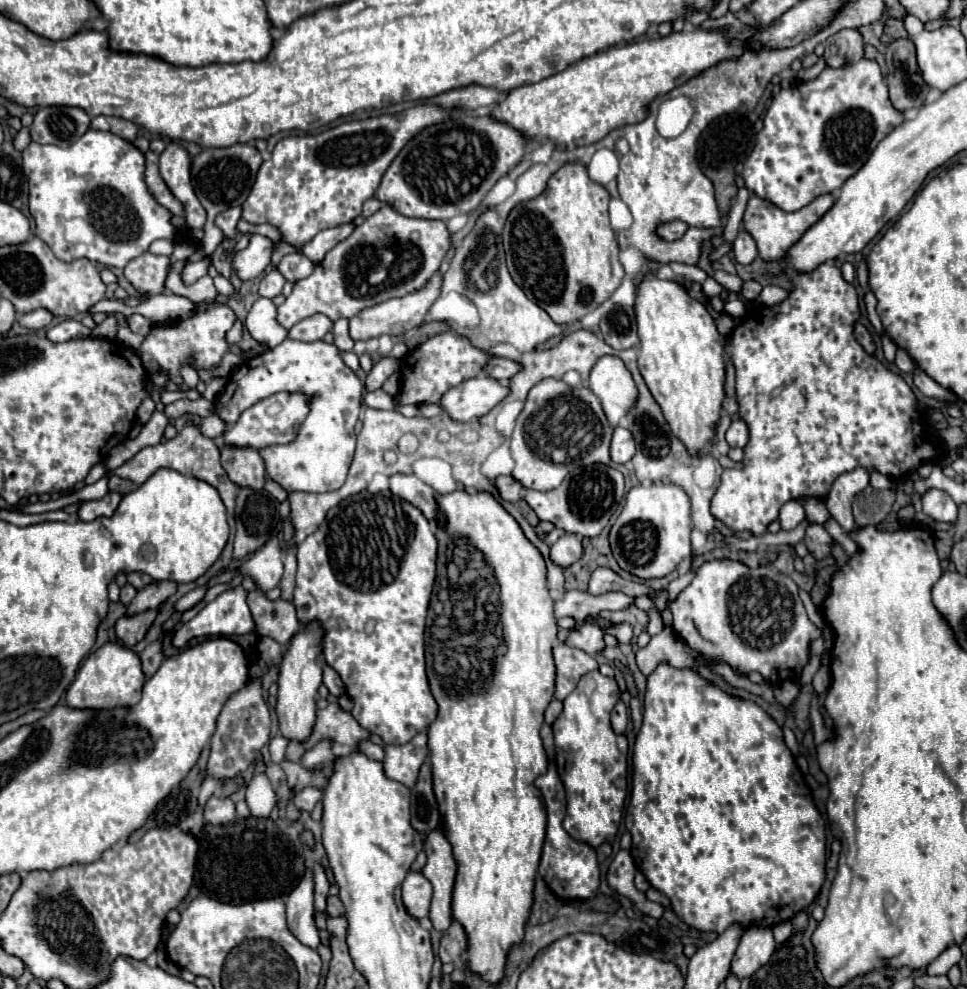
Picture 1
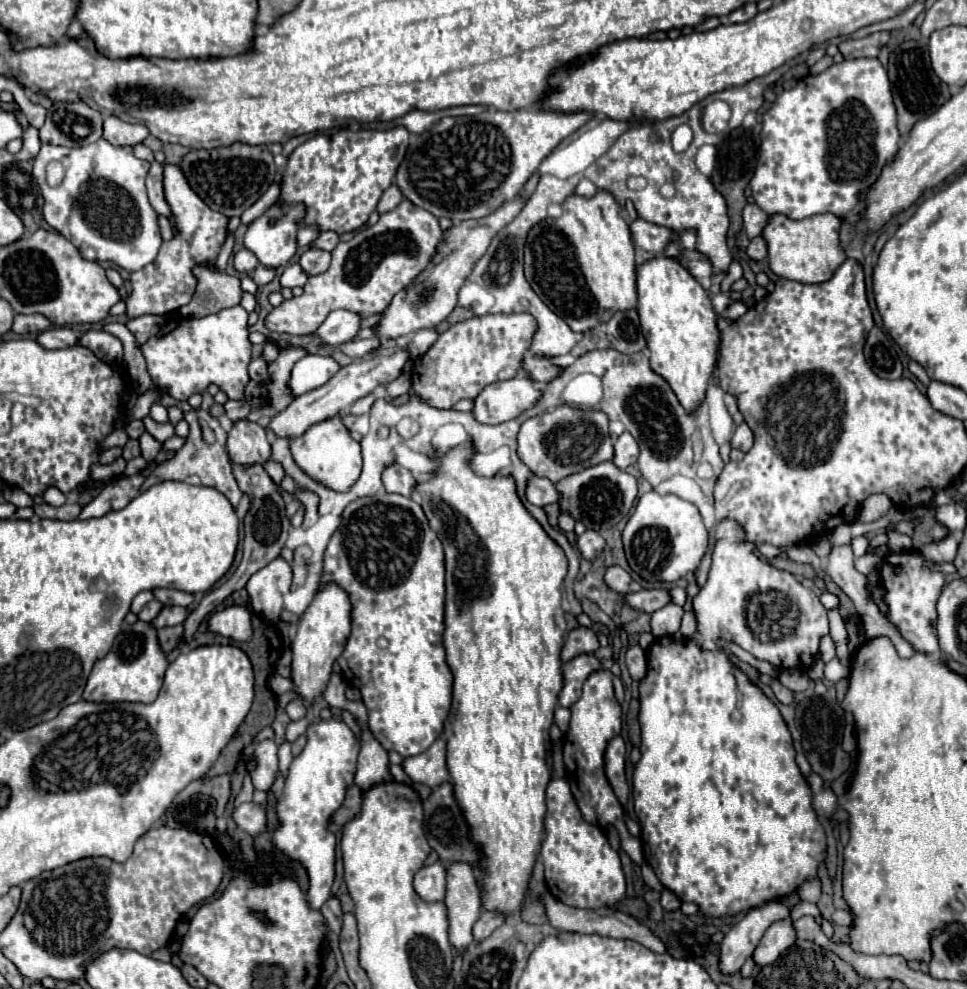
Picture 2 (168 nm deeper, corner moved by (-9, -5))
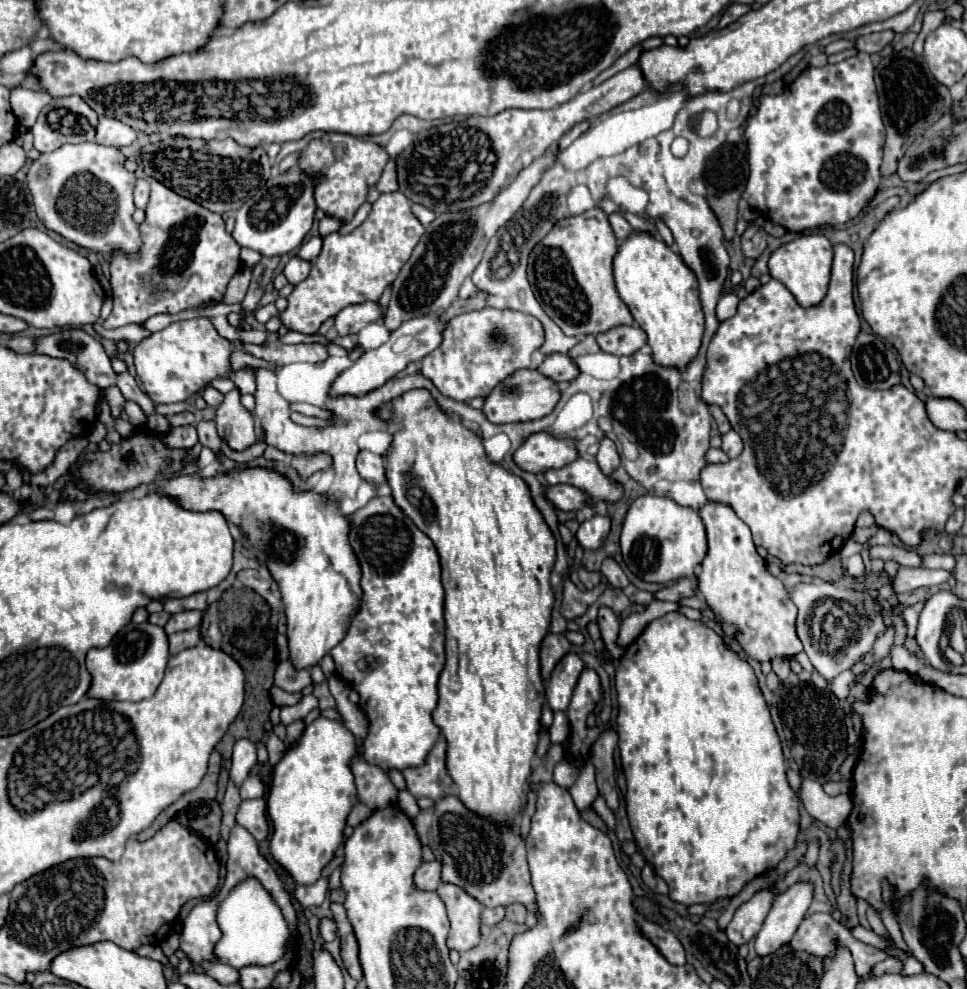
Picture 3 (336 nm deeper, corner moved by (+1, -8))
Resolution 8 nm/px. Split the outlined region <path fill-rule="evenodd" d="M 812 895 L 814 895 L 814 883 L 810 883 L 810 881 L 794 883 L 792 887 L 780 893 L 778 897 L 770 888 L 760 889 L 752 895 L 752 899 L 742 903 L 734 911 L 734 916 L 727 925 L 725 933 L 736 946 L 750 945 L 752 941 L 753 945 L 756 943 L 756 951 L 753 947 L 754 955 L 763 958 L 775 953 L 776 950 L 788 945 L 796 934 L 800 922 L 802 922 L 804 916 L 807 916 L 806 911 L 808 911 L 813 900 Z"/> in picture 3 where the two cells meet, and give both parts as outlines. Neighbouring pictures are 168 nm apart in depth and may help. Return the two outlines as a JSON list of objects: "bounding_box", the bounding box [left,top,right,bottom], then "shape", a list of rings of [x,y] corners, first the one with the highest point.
[{"bounding_box":[753,881,814,958],"shape":[[[804,881],[804,883],[794,883],[792,887],[789,887],[786,891],[780,893],[778,897],[775,897],[770,912],[768,912],[768,916],[764,919],[764,924],[757,935],[755,935],[753,945],[756,943],[756,951],[754,951],[753,947],[754,955],[763,958],[789,944],[792,937],[796,934],[800,922],[802,922],[804,916],[807,916],[806,911],[808,911],[813,900],[812,895],[814,895],[814,883]]]},{"bounding_box":[725,888,776,946],"shape":[[[770,888],[760,889],[742,903],[725,929],[728,939],[736,946],[750,945],[764,924],[774,903],[776,893]]]}]

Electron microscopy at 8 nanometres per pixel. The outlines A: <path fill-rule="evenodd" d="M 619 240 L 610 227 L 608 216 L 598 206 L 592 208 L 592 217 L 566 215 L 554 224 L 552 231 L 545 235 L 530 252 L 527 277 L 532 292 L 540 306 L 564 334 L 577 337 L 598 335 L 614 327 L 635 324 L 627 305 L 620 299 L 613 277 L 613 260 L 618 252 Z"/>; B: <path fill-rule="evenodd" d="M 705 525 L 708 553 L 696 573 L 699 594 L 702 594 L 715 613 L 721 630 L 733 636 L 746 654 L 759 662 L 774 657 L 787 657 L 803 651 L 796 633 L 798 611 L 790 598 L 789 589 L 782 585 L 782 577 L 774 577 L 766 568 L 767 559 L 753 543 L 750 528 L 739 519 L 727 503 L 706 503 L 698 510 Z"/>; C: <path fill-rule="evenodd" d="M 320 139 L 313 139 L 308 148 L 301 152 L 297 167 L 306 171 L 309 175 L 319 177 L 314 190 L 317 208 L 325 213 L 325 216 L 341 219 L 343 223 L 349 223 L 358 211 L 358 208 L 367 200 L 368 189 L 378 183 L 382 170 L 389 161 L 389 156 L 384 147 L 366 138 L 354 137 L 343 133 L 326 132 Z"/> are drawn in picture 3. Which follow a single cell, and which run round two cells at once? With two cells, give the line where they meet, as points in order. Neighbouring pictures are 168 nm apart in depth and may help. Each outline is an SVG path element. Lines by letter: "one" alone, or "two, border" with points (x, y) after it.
A: one
B: one
C: one

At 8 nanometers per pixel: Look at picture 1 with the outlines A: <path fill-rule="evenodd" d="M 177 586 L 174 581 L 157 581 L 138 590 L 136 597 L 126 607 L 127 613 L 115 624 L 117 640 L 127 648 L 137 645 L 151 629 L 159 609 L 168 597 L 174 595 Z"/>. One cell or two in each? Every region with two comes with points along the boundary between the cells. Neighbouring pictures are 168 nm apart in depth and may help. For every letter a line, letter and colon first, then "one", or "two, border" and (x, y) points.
A: two, border (158, 610), (150, 609), (131, 617), (124, 616)

